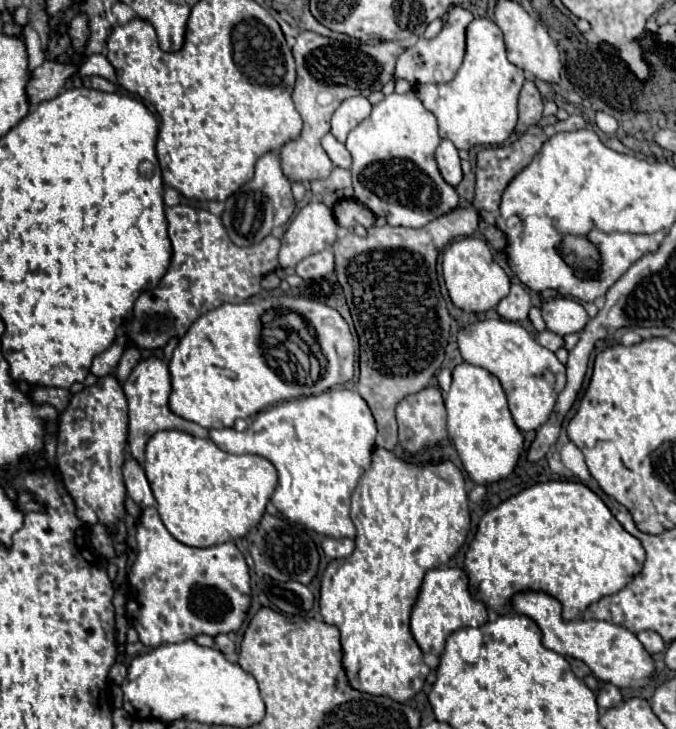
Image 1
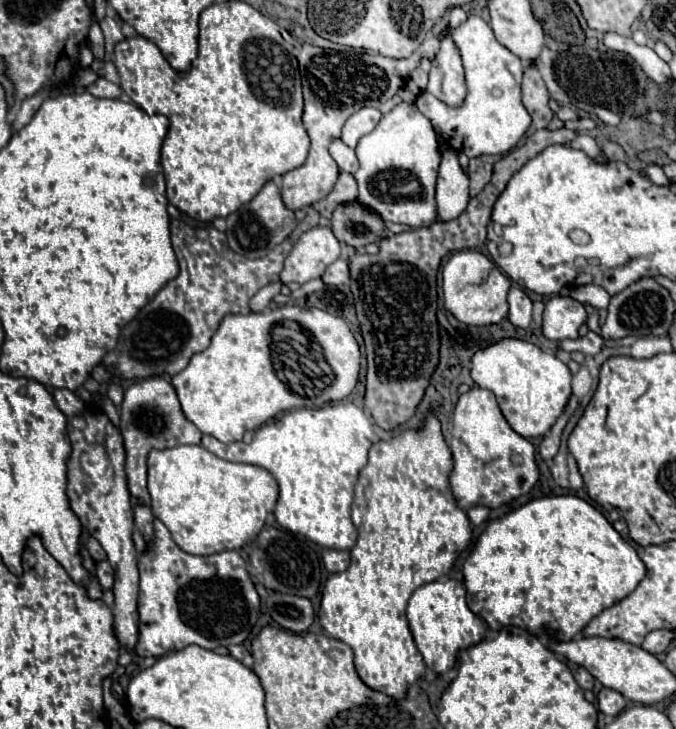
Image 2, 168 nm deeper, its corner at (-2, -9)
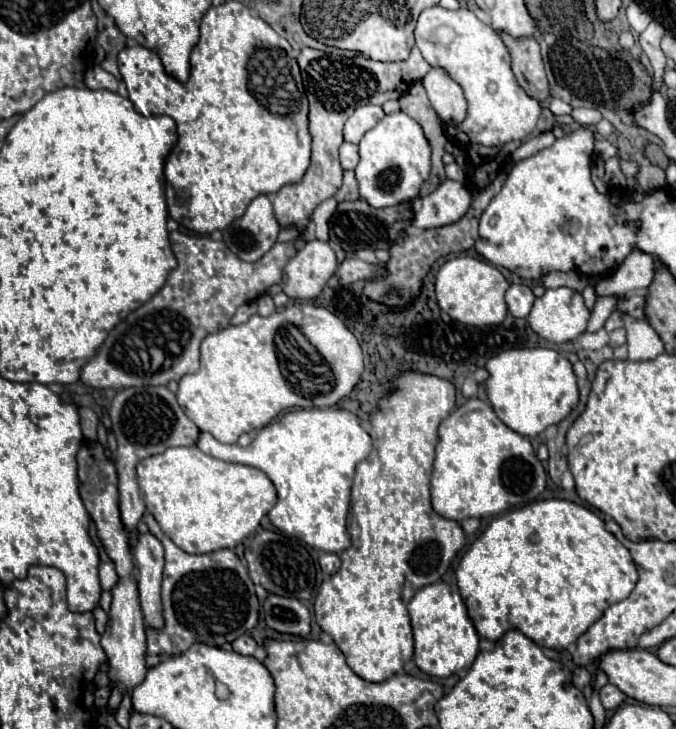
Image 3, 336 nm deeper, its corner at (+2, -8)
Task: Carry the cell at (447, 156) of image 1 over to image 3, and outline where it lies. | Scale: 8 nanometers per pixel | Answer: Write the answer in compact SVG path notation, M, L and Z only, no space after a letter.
M445 180L429 196L421 200L415 212L413 226L417 228L439 228L457 222L465 216L471 204L471 190L453 180Z

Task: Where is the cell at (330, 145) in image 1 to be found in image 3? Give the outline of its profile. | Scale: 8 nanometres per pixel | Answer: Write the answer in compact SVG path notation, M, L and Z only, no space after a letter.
M343 142L341 146L341 166L343 170L353 170L359 162L359 150L351 142Z

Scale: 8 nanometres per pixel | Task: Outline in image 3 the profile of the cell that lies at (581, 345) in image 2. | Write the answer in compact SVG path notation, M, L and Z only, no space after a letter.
M599 296L595 300L587 332L597 332L599 328L603 328L605 320L617 310L617 300L621 300L621 296Z

